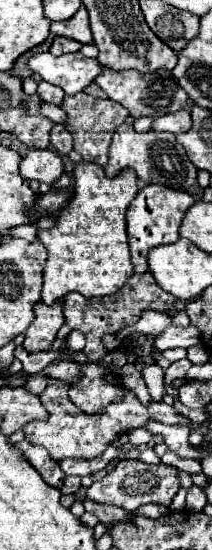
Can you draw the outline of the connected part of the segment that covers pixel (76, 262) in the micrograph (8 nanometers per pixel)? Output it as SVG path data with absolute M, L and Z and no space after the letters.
M94 163L78 165L74 171L74 197L52 229L38 229L38 239L48 249L42 289L46 305L56 303L70 291L78 291L84 297L112 295L134 275L126 235L126 209L138 193L136 183L134 169L124 169L118 177L108 179L104 169Z

